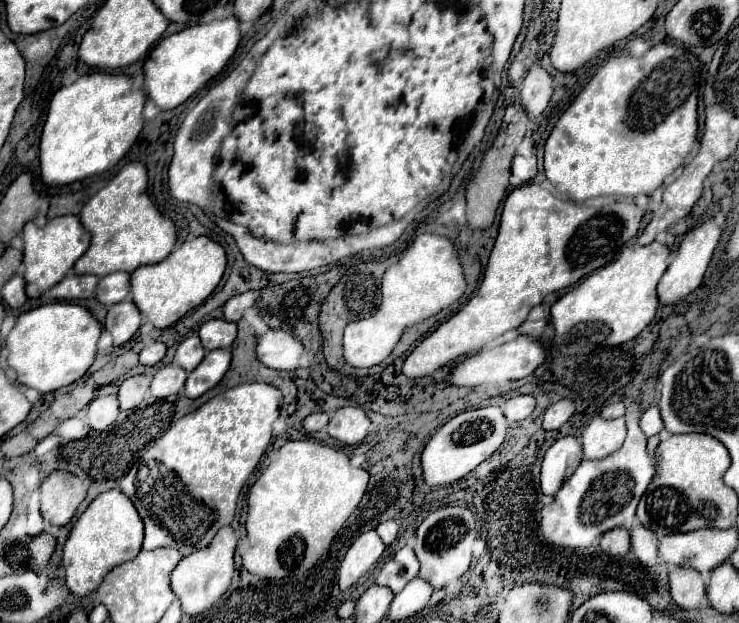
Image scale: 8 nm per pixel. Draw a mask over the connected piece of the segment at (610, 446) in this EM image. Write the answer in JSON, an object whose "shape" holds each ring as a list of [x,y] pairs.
{"shape":[[[594,416],[590,424],[580,434],[580,444],[584,458],[604,458],[618,450],[626,438],[626,424],[624,418],[604,420],[602,416]]]}

